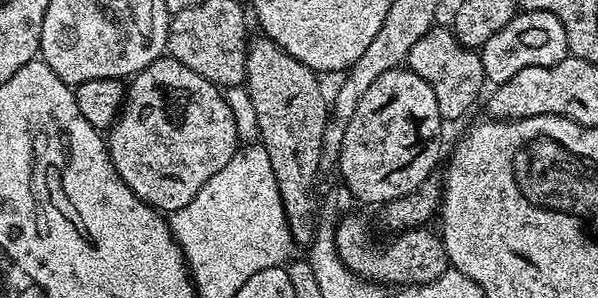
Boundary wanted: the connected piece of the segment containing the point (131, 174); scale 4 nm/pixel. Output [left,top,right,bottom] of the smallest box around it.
[109,55,240,215]

